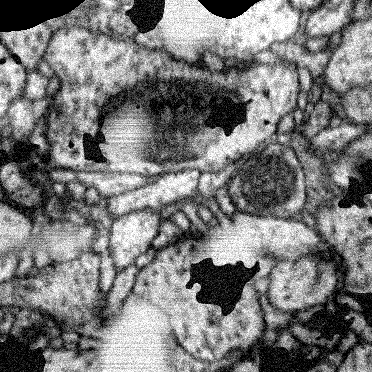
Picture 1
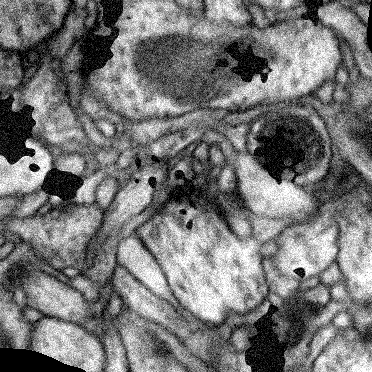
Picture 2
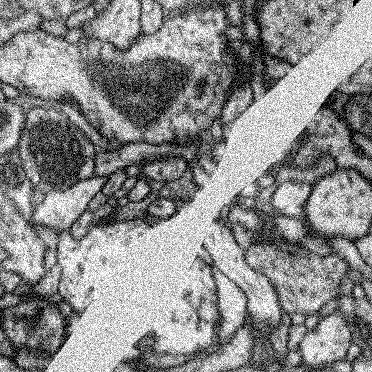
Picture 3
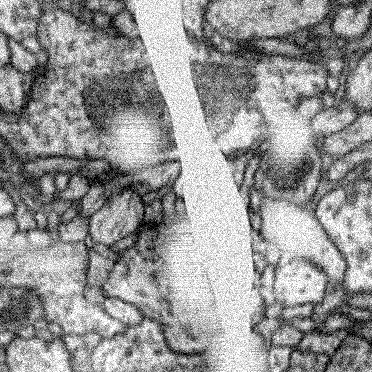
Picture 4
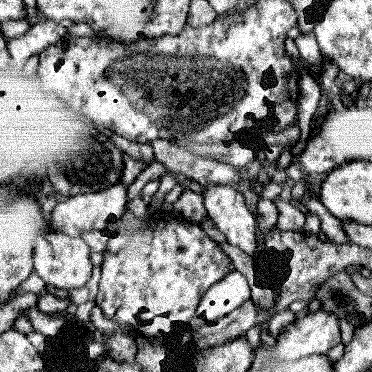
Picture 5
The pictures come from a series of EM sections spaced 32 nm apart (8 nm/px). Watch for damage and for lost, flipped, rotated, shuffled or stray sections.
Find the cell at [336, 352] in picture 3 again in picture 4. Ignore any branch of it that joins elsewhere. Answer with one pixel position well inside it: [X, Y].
[27, 359]

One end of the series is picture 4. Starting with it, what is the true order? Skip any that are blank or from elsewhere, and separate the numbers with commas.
4, 1, 5, 2, 3

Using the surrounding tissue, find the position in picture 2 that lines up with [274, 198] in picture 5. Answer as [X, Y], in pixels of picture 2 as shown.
[100, 173]

